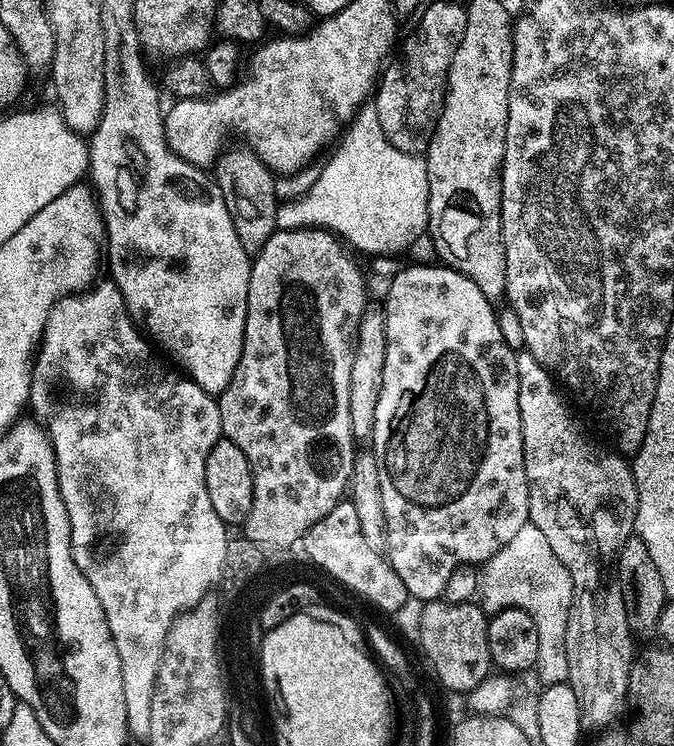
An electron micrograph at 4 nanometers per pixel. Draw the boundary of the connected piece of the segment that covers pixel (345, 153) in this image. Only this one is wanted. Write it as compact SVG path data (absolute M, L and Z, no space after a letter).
M366 102L359 108L352 119L349 121L343 136L337 143L338 148L335 150L332 158L325 164L324 168L319 172L318 178L311 184L306 194L302 198L284 201L276 210L276 226L281 231L292 231L304 227L318 227L334 233L337 237L343 238L349 245L364 251L370 252L369 255L387 255L396 256L398 252L408 249L420 236L427 233L429 218L429 174L427 161L421 156L408 155L398 150L397 147L390 145L388 139L379 125L378 112L375 103Z

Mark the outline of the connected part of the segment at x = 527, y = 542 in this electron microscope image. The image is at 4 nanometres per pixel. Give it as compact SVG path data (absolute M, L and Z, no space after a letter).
M527 523L495 552L490 559L484 561L478 572L480 590L478 603L485 613L495 614L503 608L517 608L534 620L534 630L538 632L538 658L534 675L541 680L541 685L563 684L568 679L566 666L566 618L572 601L572 583L570 574L558 558L554 558L554 550L546 546L546 537L538 526Z

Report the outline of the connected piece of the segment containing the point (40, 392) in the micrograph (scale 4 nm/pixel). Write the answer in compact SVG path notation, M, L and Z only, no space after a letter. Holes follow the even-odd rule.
M101 279L86 292L60 297L52 307L44 327L44 339L40 341L34 356L32 385L28 395L30 408L36 411L35 419L43 425L52 439L52 449L56 455L58 490L62 494L62 502L66 506L66 514L72 527L72 557L78 570L82 570L82 574L90 582L90 586L94 586L98 602L102 602L102 610L106 614L114 646L118 646L118 662L122 662L122 694L126 694L126 718L132 720L150 720L150 698L154 692L154 682L172 612L180 605L192 603L204 587L219 580L223 562L228 559L227 544L230 539L229 529L222 522L222 518L214 514L214 506L210 506L210 494L206 494L206 458L212 447L222 439L219 403L187 376L179 371L171 372L167 368L169 365L157 355L154 348L152 353L151 347L153 348L153 345L145 339L141 329L129 316L128 307L118 286L113 284L111 279ZM104 531L113 532L120 539L120 545L117 546L116 552L110 553L105 560L96 560L91 544L95 542L96 535Z

